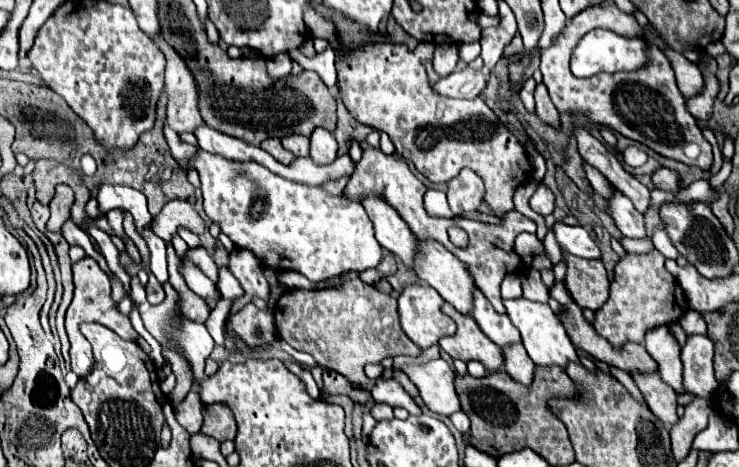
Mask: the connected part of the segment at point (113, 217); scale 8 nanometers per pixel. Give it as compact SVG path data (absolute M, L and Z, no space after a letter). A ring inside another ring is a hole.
M118 209L118 211L110 211L110 213L106 213L106 219L108 219L112 231L114 231L120 239L126 241L128 235L126 235L126 231L124 231L124 227L122 227L122 211L120 211L120 209Z

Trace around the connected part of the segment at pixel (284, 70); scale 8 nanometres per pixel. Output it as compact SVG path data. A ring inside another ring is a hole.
M282 53L282 55L276 55L272 59L264 59L266 61L266 71L272 79L284 79L290 75L290 55L288 53Z

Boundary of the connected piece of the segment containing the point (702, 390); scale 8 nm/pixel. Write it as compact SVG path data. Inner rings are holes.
M690 335L682 347L684 363L684 391L696 393L698 397L712 399L716 393L716 377L712 369L714 343L706 335Z

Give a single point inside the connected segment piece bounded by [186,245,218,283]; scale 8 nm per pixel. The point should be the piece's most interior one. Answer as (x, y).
(199, 256)

